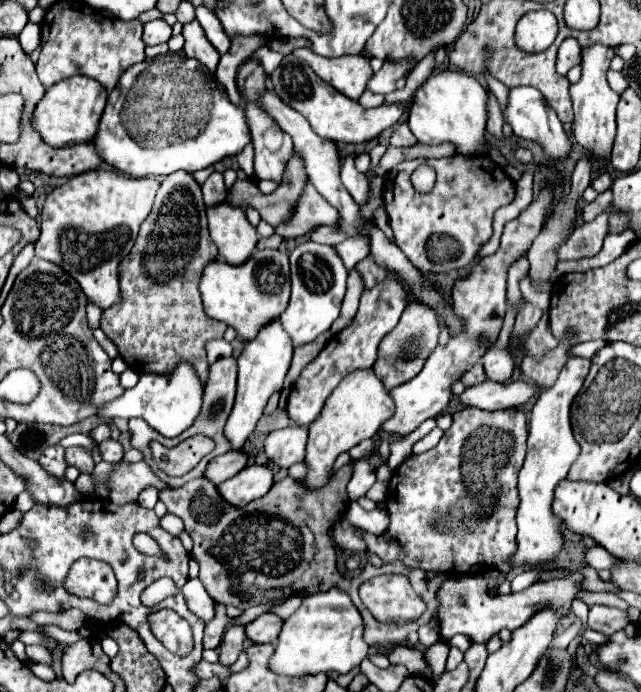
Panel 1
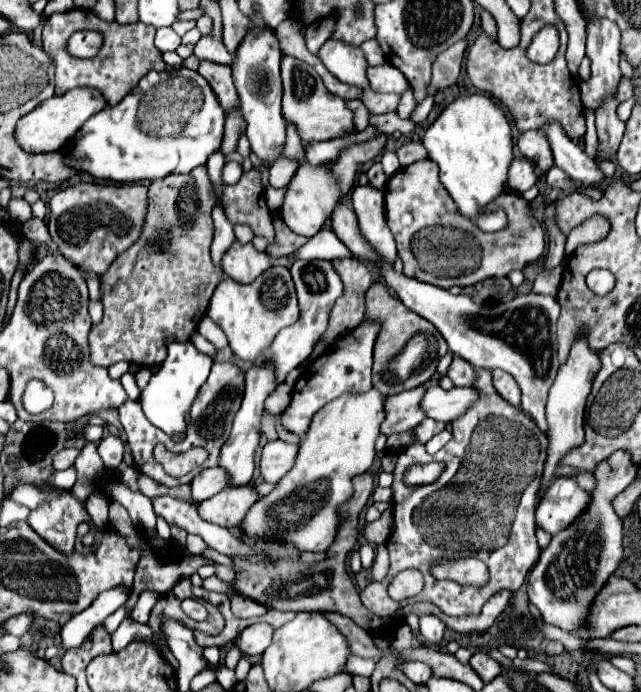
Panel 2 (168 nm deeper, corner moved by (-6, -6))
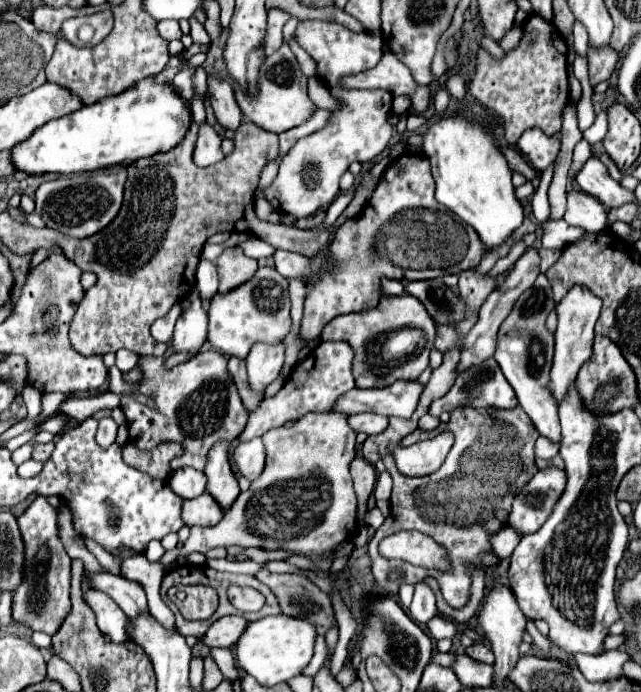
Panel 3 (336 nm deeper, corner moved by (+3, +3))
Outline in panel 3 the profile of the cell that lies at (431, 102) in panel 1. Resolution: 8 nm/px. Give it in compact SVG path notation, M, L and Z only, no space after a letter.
M447 113L423 135L421 149L433 167L437 183L435 199L477 231L487 253L503 245L513 231L521 227L525 211L521 201L515 197L511 169L499 153L495 137L485 131L485 125L469 121L467 115Z

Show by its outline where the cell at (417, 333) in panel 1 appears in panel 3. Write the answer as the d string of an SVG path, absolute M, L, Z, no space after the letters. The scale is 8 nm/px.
M385 295L375 309L339 315L331 319L321 341L347 341L355 353L353 357L353 377L359 389L381 389L399 379L413 381L429 365L429 351L435 341L435 323L421 301L411 295Z

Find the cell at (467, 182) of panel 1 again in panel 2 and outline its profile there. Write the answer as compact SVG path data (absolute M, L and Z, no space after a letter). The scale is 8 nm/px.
M418 160L406 168L400 168L386 184L384 188L384 194L386 194L386 222L394 234L394 240L396 240L396 246L398 246L398 254L402 256L402 262L404 262L404 274L406 276L416 276L420 282L428 282L428 284L434 284L434 286L440 286L440 288L452 288L452 286L470 286L470 284L476 284L480 280L486 280L486 278L506 278L510 272L514 270L524 270L524 266L530 264L530 260L538 260L542 254L544 254L544 248L546 248L546 232L544 228L538 224L538 220L534 218L532 210L530 210L530 204L516 192L512 190L506 190L504 194L500 194L500 198L496 198L498 202L494 202L494 210L496 206L500 206L500 210L504 210L508 214L508 226L504 230L498 230L498 232L484 232L484 230L476 230L476 226L472 226L472 222L468 222L468 218L464 218L464 214L460 214L460 210L456 210L456 202L452 202L452 196L448 194L448 190L444 190L444 186L440 186L440 176L438 176L438 166L436 162L432 160Z

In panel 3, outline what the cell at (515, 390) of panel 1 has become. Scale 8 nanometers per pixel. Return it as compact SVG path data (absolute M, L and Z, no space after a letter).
M395 381L383 389L351 389L335 401L333 411L355 415L355 413L379 413L385 417L409 419L421 397L423 385L417 381Z

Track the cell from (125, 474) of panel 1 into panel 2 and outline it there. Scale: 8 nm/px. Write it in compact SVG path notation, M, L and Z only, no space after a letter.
M50 480L36 482L34 488L50 496L30 512L28 524L56 550L70 554L76 542L78 524L88 522L84 502L80 502L70 490L52 486Z

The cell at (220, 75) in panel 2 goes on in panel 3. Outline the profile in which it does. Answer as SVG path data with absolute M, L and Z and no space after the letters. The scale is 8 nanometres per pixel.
M213 77L209 81L209 95L211 95L211 105L215 111L215 119L223 129L235 131L243 123L243 113L235 101L233 89L227 81L221 81Z

